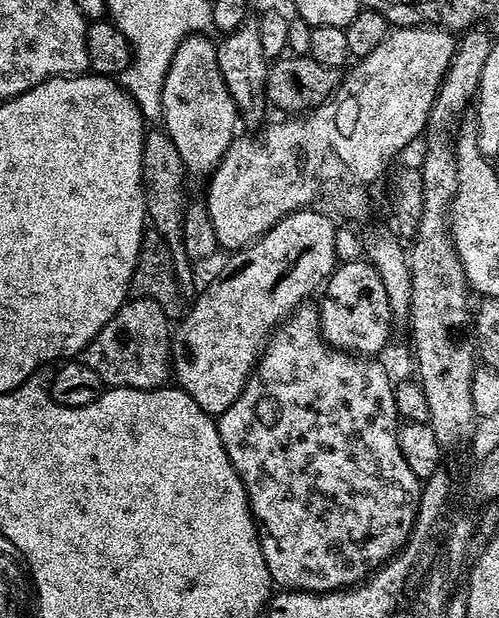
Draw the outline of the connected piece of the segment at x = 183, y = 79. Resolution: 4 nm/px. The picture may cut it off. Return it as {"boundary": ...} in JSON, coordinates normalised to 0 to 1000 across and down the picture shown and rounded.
{"boundary":[[[391,53],[385,58],[375,58],[365,65],[357,76],[355,86],[347,91],[347,99],[341,100],[339,118],[331,123],[331,138],[325,141],[325,175],[327,175],[327,207],[339,218],[347,233],[355,238],[363,259],[371,269],[371,277],[377,283],[409,285],[417,286],[427,277],[441,267],[449,251],[461,238],[465,228],[471,225],[475,214],[471,214],[473,204],[479,204],[477,175],[469,165],[465,155],[459,152],[457,139],[451,136],[449,123],[443,120],[437,73],[425,65],[417,63],[419,58],[411,55]]]}

